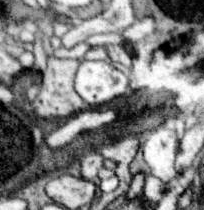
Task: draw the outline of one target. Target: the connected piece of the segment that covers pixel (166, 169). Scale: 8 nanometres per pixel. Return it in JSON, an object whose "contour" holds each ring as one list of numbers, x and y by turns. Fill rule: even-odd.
{"contour":[[157,128,159,136,151,136,143,144,143,158,147,166,151,168,151,174,161,178,163,182,169,182,177,172,175,172,175,148,177,148,177,138,171,130]]}

